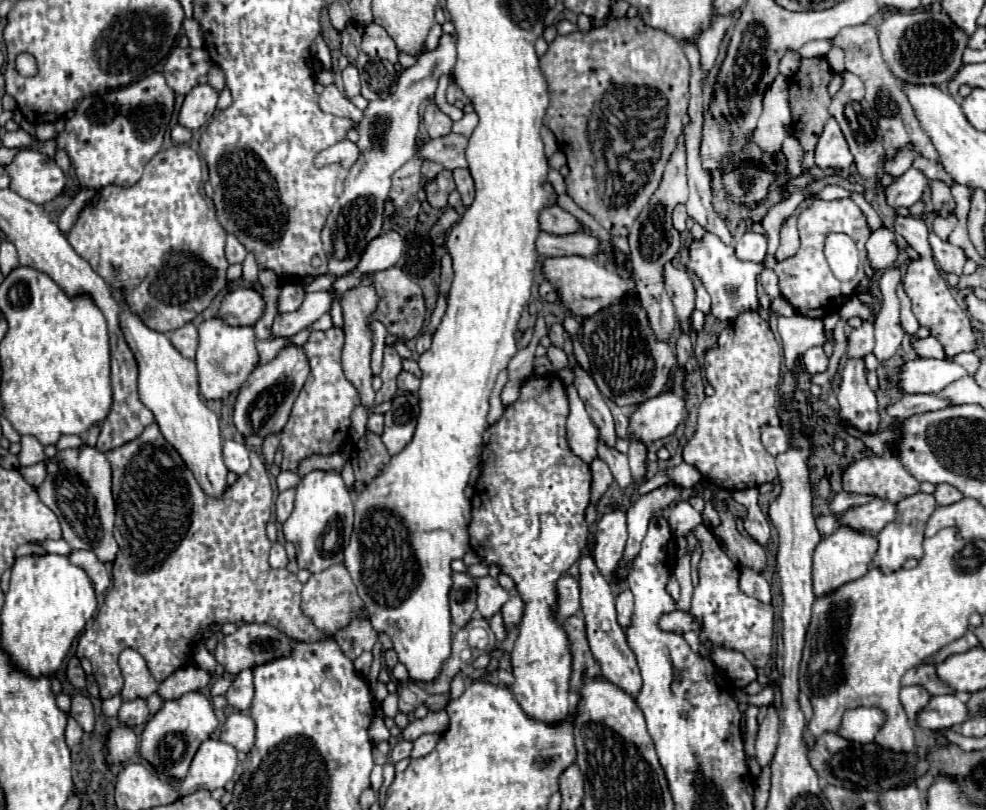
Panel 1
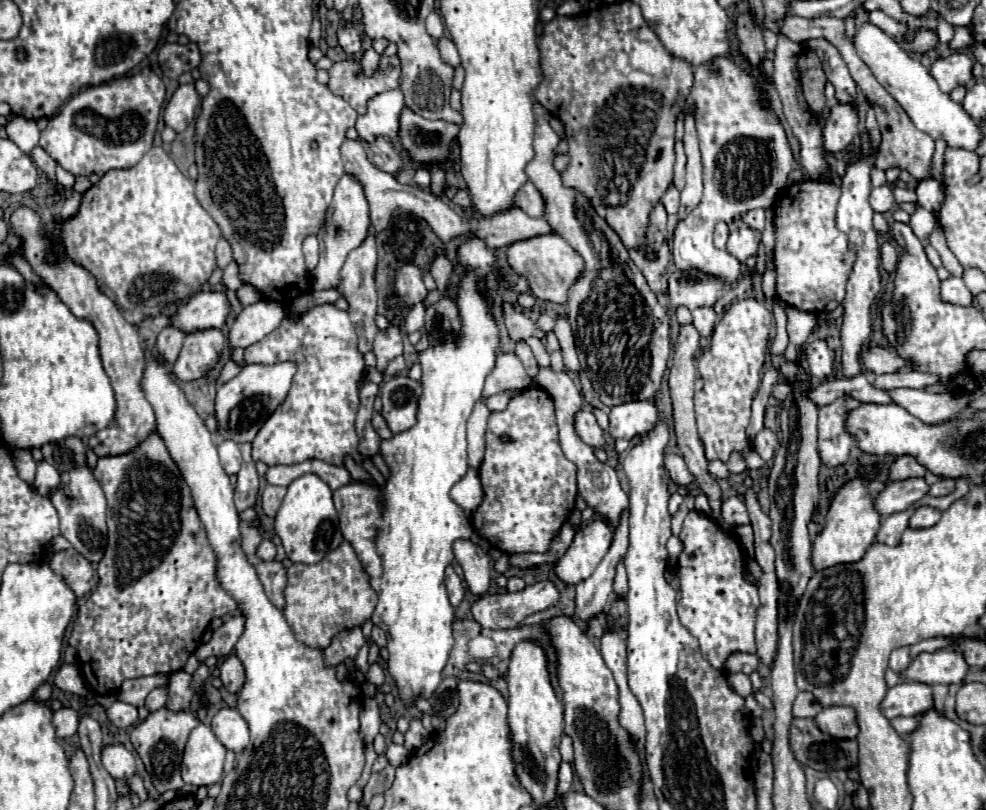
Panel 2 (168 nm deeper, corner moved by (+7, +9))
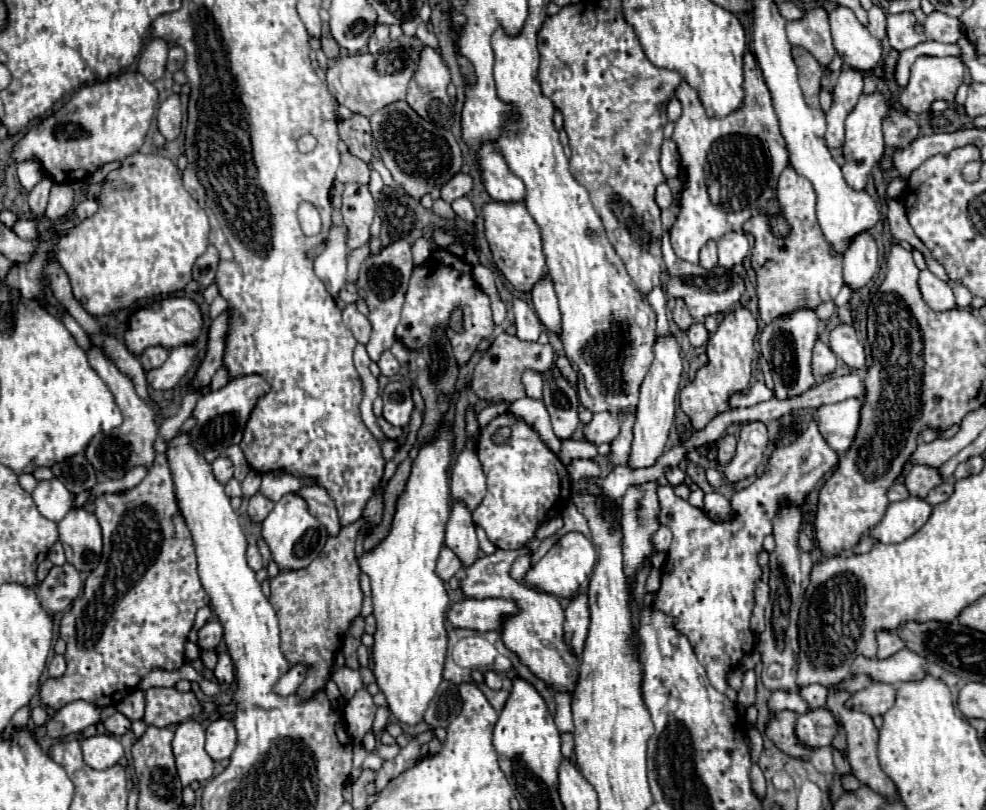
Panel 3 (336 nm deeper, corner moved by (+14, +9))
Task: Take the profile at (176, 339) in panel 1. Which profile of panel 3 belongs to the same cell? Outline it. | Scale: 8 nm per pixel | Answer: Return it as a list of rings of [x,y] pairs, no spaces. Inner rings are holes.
[[[149,346],[139,356],[139,360],[141,360],[141,364],[143,364],[145,370],[153,370],[153,368],[159,368],[167,360],[167,356],[169,356],[167,348],[163,348],[163,346]]]

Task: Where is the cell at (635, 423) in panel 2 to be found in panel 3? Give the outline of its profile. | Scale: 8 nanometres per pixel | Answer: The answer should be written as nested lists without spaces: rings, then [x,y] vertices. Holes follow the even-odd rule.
[[[599,412],[593,414],[593,420],[585,424],[585,438],[593,444],[603,444],[603,442],[613,442],[619,436],[621,430],[621,420],[613,412]]]

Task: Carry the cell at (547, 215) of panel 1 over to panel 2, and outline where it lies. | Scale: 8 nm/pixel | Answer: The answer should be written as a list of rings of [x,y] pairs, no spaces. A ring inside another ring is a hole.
[[[532,182],[524,184],[524,188],[520,188],[520,192],[516,192],[516,204],[514,206],[532,218],[538,218],[544,214],[542,194],[536,190],[536,186]]]

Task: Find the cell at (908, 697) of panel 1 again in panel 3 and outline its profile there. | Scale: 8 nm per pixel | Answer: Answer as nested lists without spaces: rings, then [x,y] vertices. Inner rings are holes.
[[[879,632],[877,644],[879,644],[877,658],[889,658],[889,656],[893,656],[905,648],[905,642],[895,632]]]

